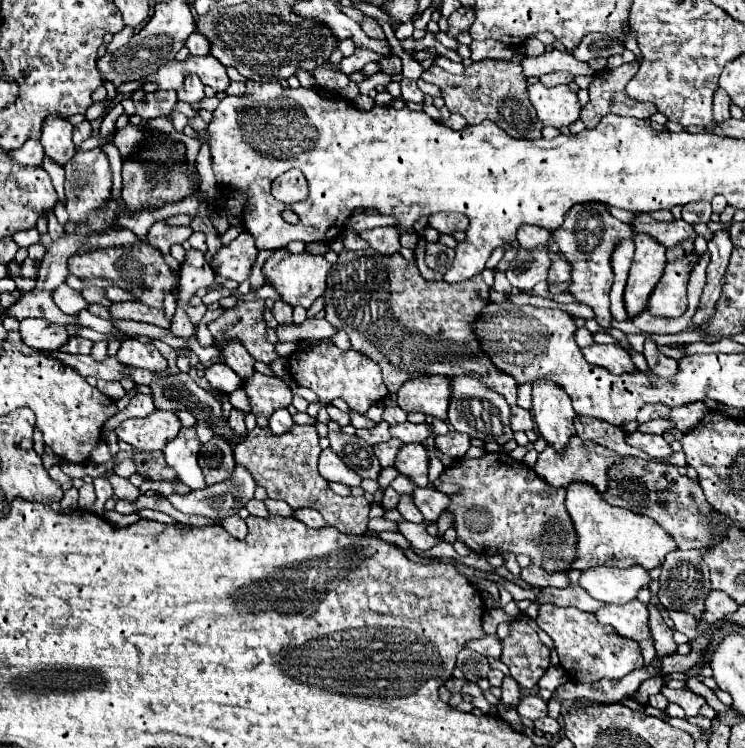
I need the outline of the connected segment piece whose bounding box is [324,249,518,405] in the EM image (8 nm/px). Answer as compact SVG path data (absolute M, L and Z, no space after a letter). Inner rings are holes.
M344 249L328 273L324 311L330 323L348 333L352 349L366 353L382 367L390 393L396 393L404 381L416 375L468 375L480 379L510 405L516 405L516 381L492 367L492 361L480 351L480 343L472 335L472 319L488 303L488 289L482 275L474 275L464 283L426 281L418 267L400 253L380 255L372 249Z

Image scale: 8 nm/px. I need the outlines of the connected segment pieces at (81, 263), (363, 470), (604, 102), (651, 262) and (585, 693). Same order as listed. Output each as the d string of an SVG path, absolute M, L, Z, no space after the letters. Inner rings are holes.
M134 243L134 245L122 245L122 247L106 247L106 249L92 249L86 255L72 255L68 259L68 271L80 279L92 279L92 277L108 277L116 285L132 291L136 297L140 297L140 303L148 307L162 307L164 295L174 289L178 277L170 273L170 267L164 263L162 253L154 249L148 243ZM146 285L148 289L140 289Z
M330 431L328 433L332 451L350 467L354 469L362 479L378 479L380 477L380 463L378 457L372 451L372 445L368 445L364 439L356 435L346 435L342 431Z
M624 63L618 69L606 69L596 73L590 91L590 101L586 107L582 107L580 121L592 129L600 123L600 119L608 113L614 115L626 115L636 119L650 119L652 113L656 113L656 107L652 103L634 101L624 93L626 83L632 79L632 75L638 71L638 63Z
M636 235L634 243L636 243L636 253L624 289L624 307L630 319L634 319L646 309L650 293L660 281L666 265L664 257L666 249L660 247L660 243L652 243L648 235Z
M644 667L628 673L622 679L602 679L596 683L576 683L568 681L556 689L558 701L596 701L596 703L614 703L624 699L630 693L636 693L640 683L648 677L654 677L656 669Z

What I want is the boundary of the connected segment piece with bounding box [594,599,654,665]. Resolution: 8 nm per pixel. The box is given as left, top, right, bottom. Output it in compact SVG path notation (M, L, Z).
M632 599L624 605L602 605L594 611L600 623L610 625L624 637L630 637L642 645L644 665L650 665L654 659L654 645L652 635L648 631L648 609L638 599Z

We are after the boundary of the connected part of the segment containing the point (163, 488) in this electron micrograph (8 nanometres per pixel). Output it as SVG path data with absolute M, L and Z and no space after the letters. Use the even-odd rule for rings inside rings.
M144 481L140 487L140 493L146 493L148 489L152 489L152 491L156 491L158 495L164 495L164 497L168 497L168 495L172 495L172 493L182 493L182 495L188 495L192 489L188 489L184 483L180 483L180 481Z

